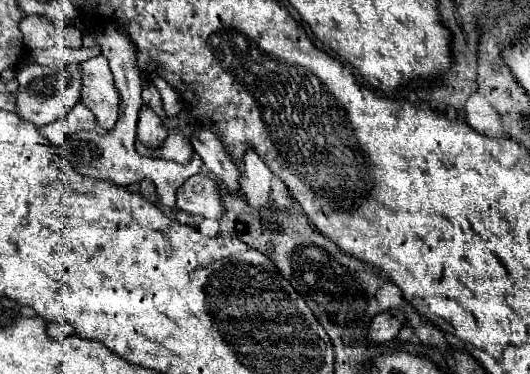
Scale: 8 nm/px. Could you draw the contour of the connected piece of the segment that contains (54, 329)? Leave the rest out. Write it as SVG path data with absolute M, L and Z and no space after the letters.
M49 322L47 332L53 338L67 338L67 336L73 334L73 328L67 322Z

